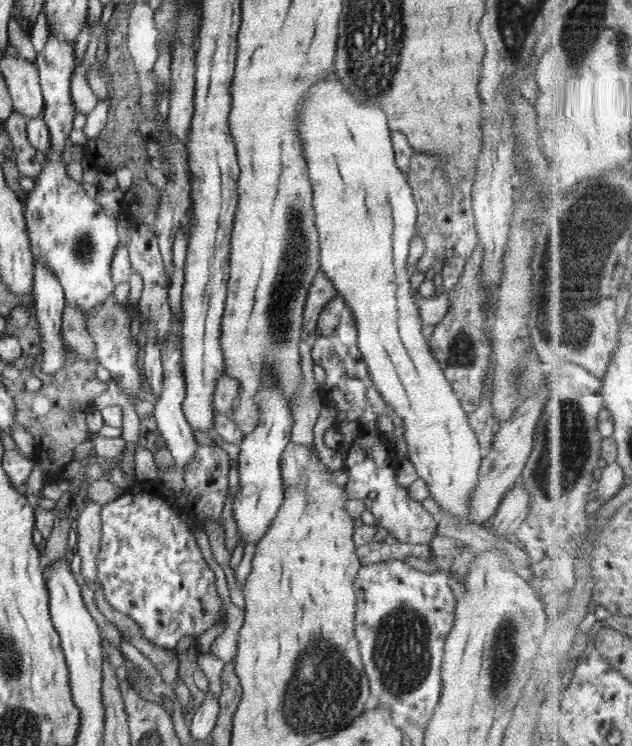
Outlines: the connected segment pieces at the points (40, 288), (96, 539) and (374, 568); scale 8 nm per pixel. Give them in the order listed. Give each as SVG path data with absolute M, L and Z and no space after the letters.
M44 263L34 264L33 275L32 293L42 337L41 370L46 374L56 374L62 368L66 354L65 339L61 336L66 303L64 289L58 277Z
M95 501L88 502L78 519L78 543L74 552L82 557L82 576L88 586L99 583L96 578L96 553L100 551L101 506Z
M403 560L383 561L376 564L362 565L354 580L354 589L356 595L356 613L355 613L355 637L358 641L358 648L361 659L363 660L363 669L367 674L368 683L370 686L371 700L377 703L381 708L387 708L393 716L402 724L417 724L426 729L427 723L431 719L434 712L434 707L440 700L440 693L442 693L442 677L441 677L441 662L443 659L443 650L445 647L445 640L448 633L452 630L455 620L455 607L457 603L457 592L450 588L449 573L430 574L430 572L420 572L411 568L410 565L405 564Z

